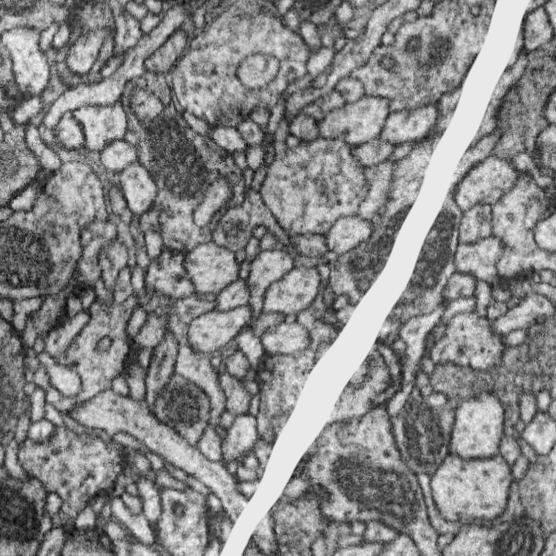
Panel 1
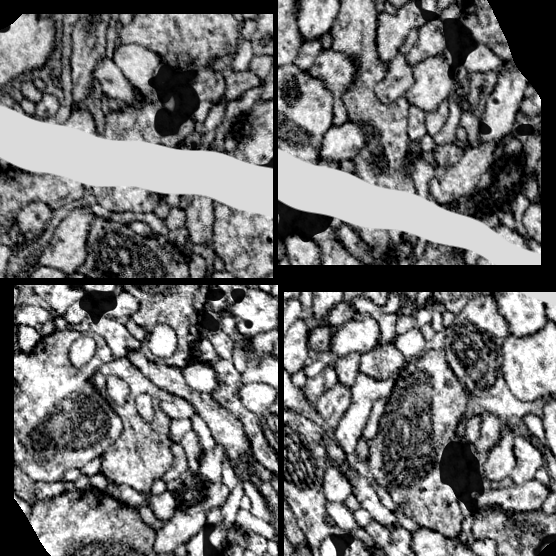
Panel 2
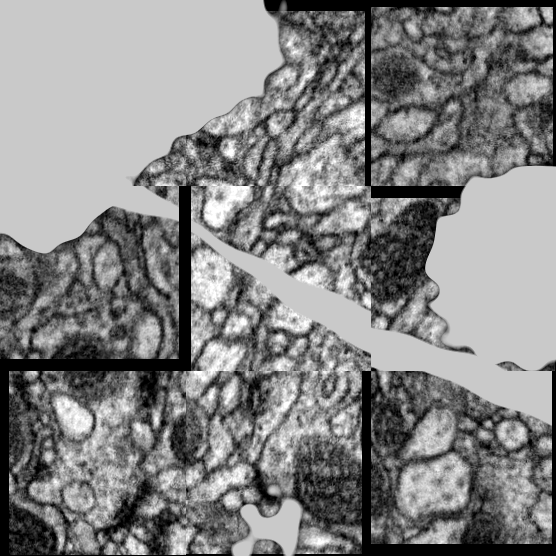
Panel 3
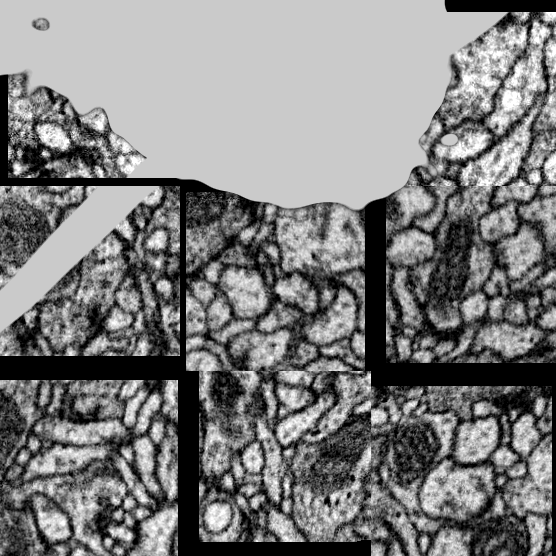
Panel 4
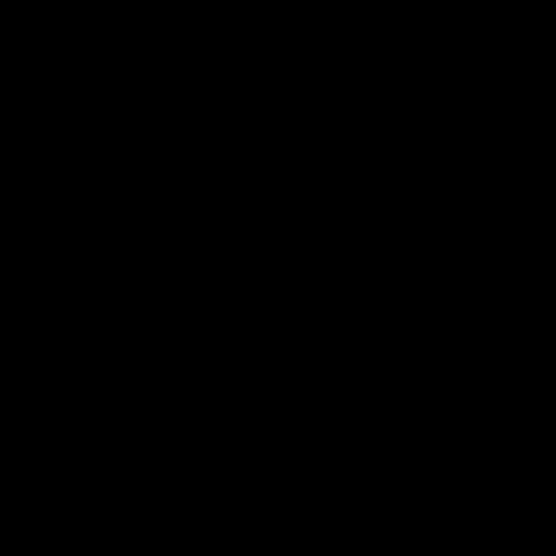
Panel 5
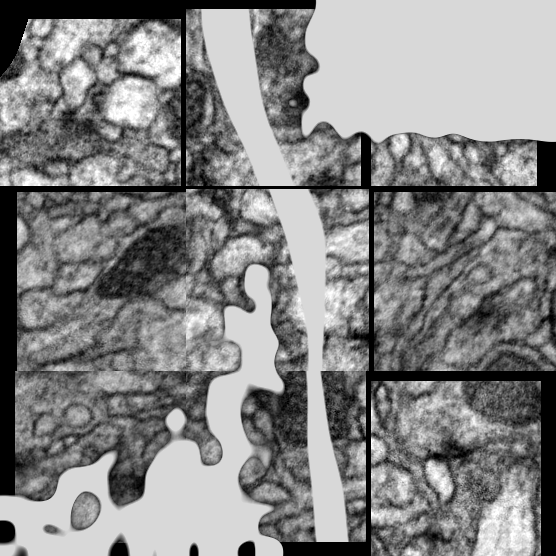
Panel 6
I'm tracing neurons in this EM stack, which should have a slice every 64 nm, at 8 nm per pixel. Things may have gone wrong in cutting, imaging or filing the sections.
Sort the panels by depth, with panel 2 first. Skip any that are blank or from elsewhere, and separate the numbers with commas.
2, 4, 6, 1, 3

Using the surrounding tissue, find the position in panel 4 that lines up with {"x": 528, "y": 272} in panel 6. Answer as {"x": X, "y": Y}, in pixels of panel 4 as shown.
{"x": 73, "y": 386}

